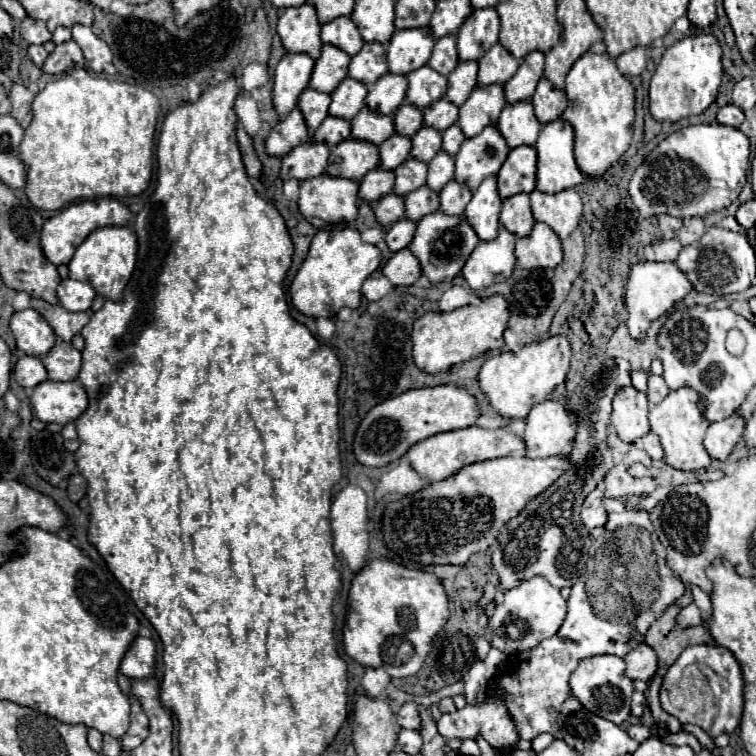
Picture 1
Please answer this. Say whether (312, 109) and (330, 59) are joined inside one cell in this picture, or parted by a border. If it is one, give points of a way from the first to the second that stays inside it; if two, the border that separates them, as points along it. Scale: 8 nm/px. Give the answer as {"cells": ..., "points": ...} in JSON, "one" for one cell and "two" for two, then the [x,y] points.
{"cells":"two","points":[[309,87],[314,88],[315,90],[319,90],[319,92],[326,92],[331,94]]}

